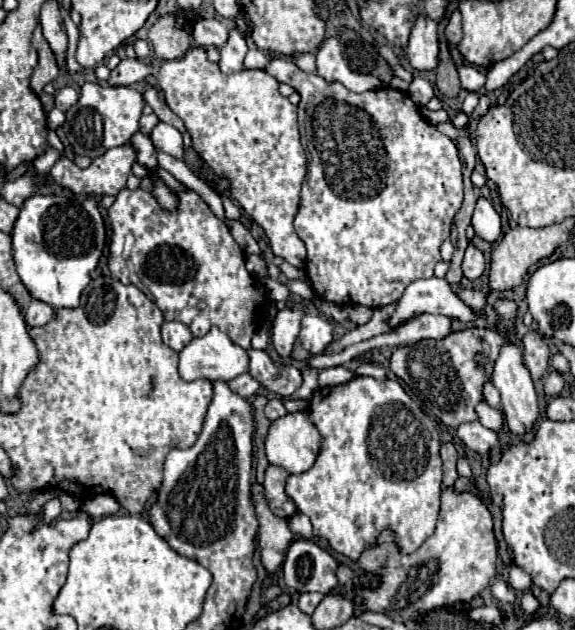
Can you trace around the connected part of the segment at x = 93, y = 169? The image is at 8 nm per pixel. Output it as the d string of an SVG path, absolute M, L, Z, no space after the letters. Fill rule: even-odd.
M50 130L48 134L48 142L52 148L56 148L60 152L60 158L58 162L52 166L52 178L58 186L74 192L74 194L80 194L80 196L116 196L118 190L122 190L126 186L126 178L132 170L132 164L136 162L136 154L130 146L118 146L118 148L112 148L108 152L104 152L102 156L94 158L94 162L88 166L88 168L78 168L70 158L66 158L64 154L64 144L60 142L60 138L56 136L54 130Z

